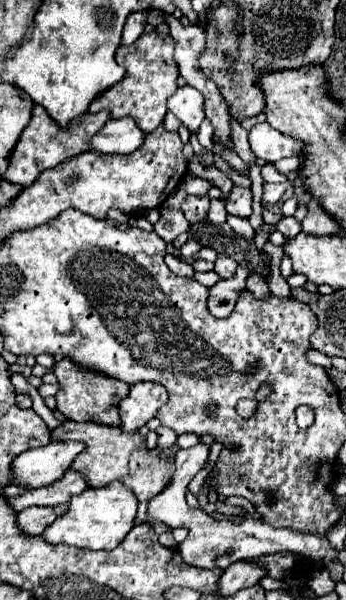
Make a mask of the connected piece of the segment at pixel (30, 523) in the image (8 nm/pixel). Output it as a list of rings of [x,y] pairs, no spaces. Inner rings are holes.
[[[65,505],[57,507],[27,507],[17,513],[17,527],[25,535],[41,535],[43,529],[53,523],[61,513],[65,513]]]

